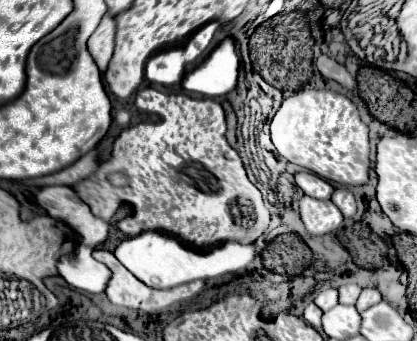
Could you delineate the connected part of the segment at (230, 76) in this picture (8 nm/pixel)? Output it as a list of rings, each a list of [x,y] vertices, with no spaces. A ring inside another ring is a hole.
[[[226,38],[220,46],[192,72],[184,76],[184,90],[196,92],[208,98],[220,98],[230,94],[238,84],[240,58],[234,48],[234,40]]]

